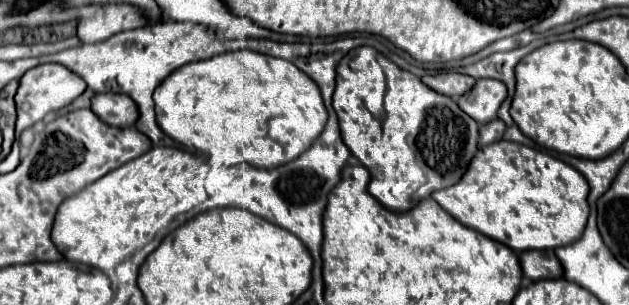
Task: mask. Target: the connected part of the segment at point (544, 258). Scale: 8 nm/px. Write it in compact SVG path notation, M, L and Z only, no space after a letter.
M551 249L547 251L523 251L519 255L523 275L531 281L555 279L563 275L563 267Z

